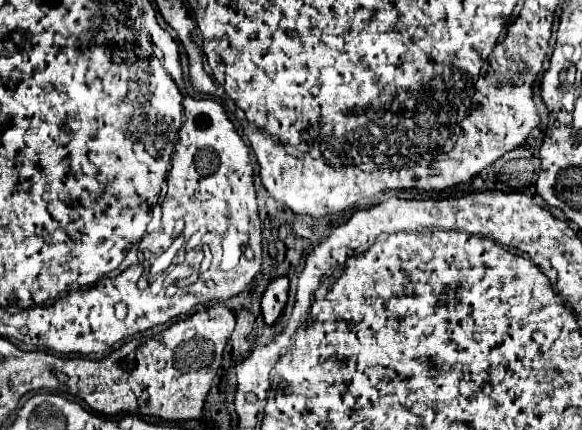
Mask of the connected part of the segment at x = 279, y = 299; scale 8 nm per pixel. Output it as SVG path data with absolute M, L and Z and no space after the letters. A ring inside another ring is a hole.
M274 277L262 295L262 315L268 325L272 325L278 319L282 307L286 305L286 297L288 297L288 277Z

